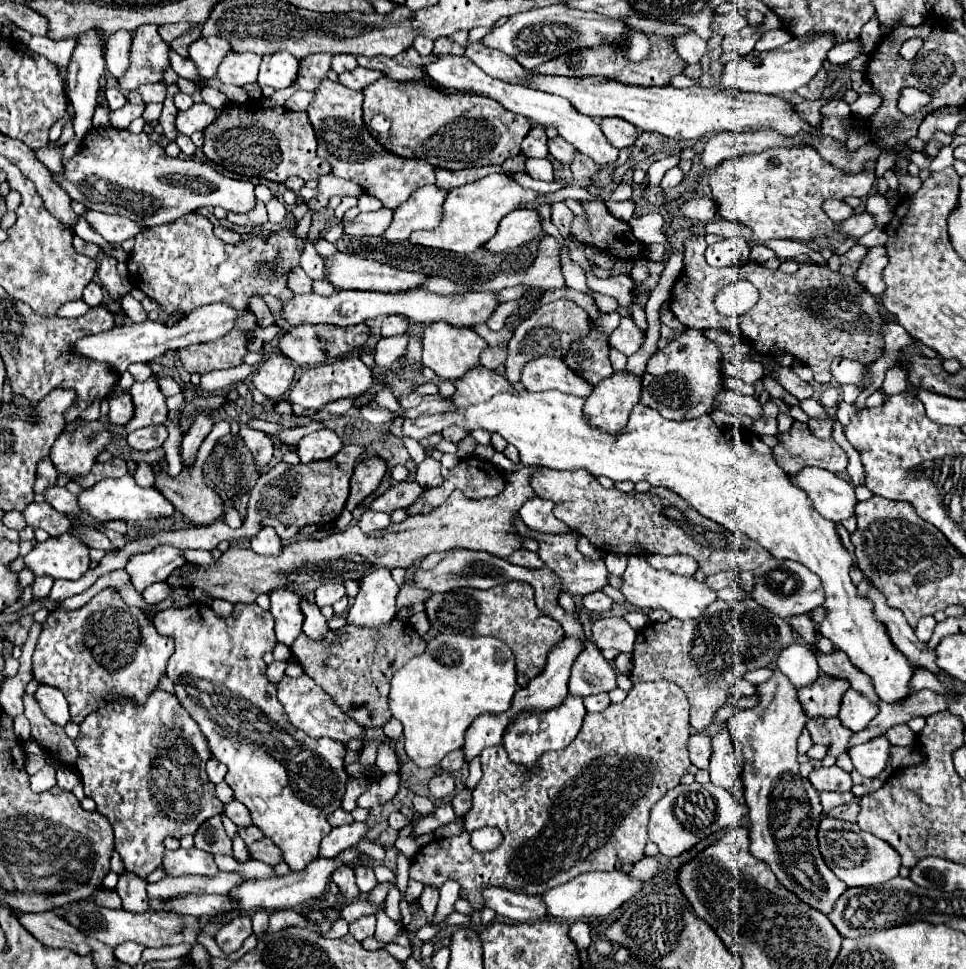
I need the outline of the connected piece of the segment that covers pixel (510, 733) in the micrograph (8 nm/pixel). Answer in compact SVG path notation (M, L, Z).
M568 695L560 707L546 711L544 715L532 715L532 713L518 715L512 721L512 727L508 727L508 731L504 735L504 749L510 757L510 761L524 767L528 773L540 771L540 765L538 765L540 757L546 751L560 751L560 749L568 747L576 739L584 717L586 717L586 707L582 703L582 697Z

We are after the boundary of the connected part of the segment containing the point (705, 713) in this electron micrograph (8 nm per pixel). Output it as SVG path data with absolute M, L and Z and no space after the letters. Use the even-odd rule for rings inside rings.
M754 599L736 603L716 601L704 611L704 619L692 619L688 623L670 619L666 623L650 623L638 631L630 679L632 683L656 679L678 683L690 701L690 725L696 731L704 731L714 723L716 711L726 705L732 685L744 673L774 663L790 643L794 643L792 627L760 603L754 603Z

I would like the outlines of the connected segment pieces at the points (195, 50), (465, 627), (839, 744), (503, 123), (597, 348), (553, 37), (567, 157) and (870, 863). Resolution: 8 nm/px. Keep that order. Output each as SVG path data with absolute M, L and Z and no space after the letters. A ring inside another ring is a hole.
M200 37L188 47L188 53L198 67L198 75L202 79L210 79L216 75L222 59L230 53L230 45L220 37Z
M512 581L494 589L454 589L446 593L434 593L426 601L426 613L430 623L440 633L462 633L462 635L492 635L508 643L516 655L518 685L526 687L538 677L544 667L548 653L564 639L564 629L552 617L540 615L534 603L534 589L528 583Z
M810 719L806 723L806 727L808 727L814 743L820 743L820 745L828 747L828 753L822 759L824 767L832 767L836 763L836 757L850 749L848 743L850 743L852 731L842 727L840 719L828 719L828 721L824 721L824 719L820 719L820 721Z
M382 77L376 83L372 83L364 93L364 119L370 123L370 119L378 113L386 115L390 119L392 127L384 135L376 135L386 149L390 149L396 155L412 157L412 159L426 159L434 167L444 169L470 169L480 165L502 165L508 157L514 157L520 153L520 143L532 129L532 123L520 115L512 115L510 111L504 111L496 101L480 95L444 95L440 89L432 87L432 83L426 83L424 79L416 83L404 83L396 79Z
M594 329L592 335L588 335L588 339L582 339L580 343L576 343L576 347L572 347L572 351L568 351L564 361L578 375L584 375L584 379L596 385L604 377L610 377L614 373L608 349L610 349L608 343Z
M562 3L512 15L504 25L494 27L482 39L482 45L490 47L490 49L504 51L506 55L510 55L522 67L528 67L528 69L534 69L536 65L546 63L548 59L556 59L556 57L570 53L578 47L590 49L590 47L602 47L602 45L612 45L612 43L626 47L624 57L632 63L640 63L640 61L648 59L648 55L652 51L652 43L650 43L648 33L628 27L624 21L608 19L606 15L600 15L600 13L570 9ZM512 39L514 39L514 43L512 43Z
M556 137L556 139L550 139L550 153L562 161L564 165L572 165L574 157L576 157L576 147L572 147L568 141L564 141L562 137Z
M824 817L818 827L818 845L826 865L834 875L848 887L870 887L880 885L898 875L900 855L882 839L862 831L856 823L848 823L834 817Z

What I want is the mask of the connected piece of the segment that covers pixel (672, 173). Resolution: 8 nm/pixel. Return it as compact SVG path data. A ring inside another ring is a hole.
M672 167L670 171L666 171L666 175L664 175L664 179L662 179L660 187L668 193L668 191L672 191L672 189L680 187L682 179L684 179L684 173L680 171L680 167Z

